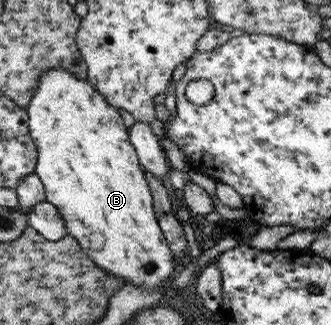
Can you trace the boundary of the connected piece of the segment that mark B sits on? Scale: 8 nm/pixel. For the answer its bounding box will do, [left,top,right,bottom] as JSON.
[26,70,178,289]

